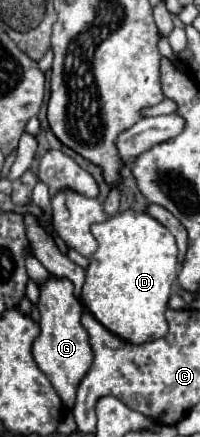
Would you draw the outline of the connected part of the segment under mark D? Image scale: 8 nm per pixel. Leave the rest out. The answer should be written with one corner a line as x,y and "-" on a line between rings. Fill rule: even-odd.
133,209
125,213
117,213
103,223
95,223
91,227
91,233
97,239
99,249
95,251
87,267
87,279
81,293
85,309
91,311
95,319
103,323
111,333
119,335
129,343
145,343
145,341
165,337
169,333
169,325
165,321
167,301
179,269
175,237
149,213
137,213

